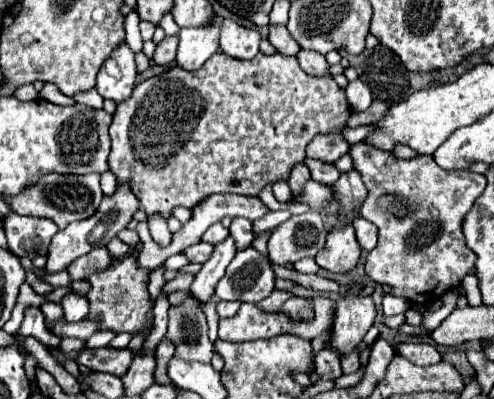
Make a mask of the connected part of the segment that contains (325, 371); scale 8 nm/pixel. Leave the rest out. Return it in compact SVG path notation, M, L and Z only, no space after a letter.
M322 348L318 354L316 354L316 368L322 370L318 372L318 376L322 380L334 380L334 378L340 378L342 376L342 366L340 366L340 358L336 356L336 352L328 350L328 348Z

